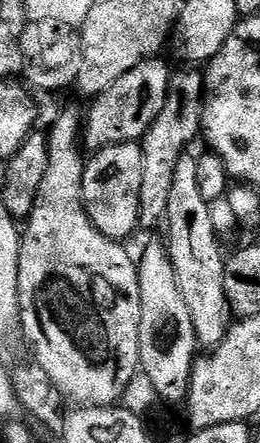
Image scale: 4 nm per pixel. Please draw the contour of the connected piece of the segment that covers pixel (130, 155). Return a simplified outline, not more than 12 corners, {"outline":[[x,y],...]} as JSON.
{"outline":[[106,146],[85,163],[81,199],[108,238],[138,229],[143,151]]}

